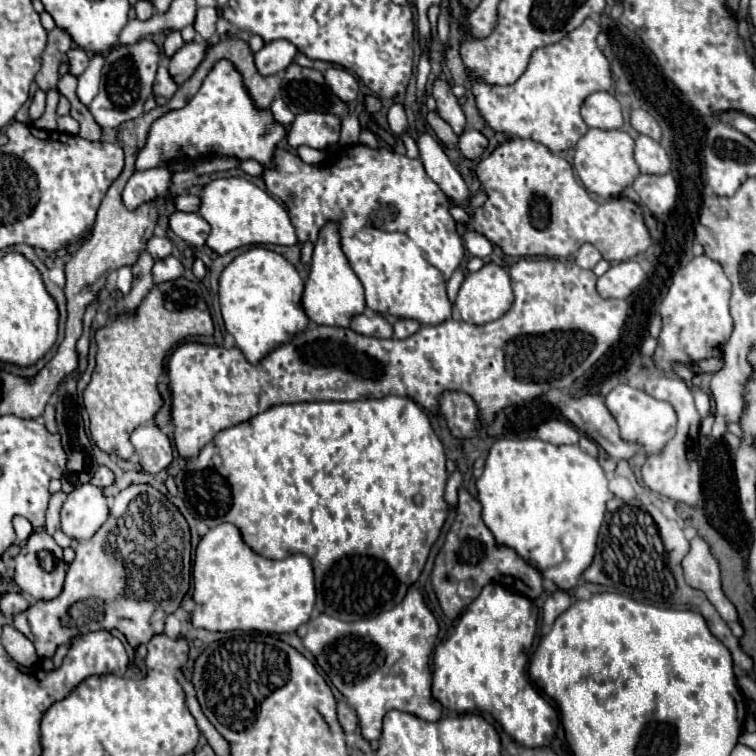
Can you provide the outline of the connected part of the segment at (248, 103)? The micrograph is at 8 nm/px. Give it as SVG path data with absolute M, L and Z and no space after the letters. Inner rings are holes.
M221 59L205 77L197 95L183 109L169 111L151 125L147 145L137 157L137 169L153 169L161 163L169 163L171 159L175 161L179 155L189 155L191 159L231 155L239 159L255 159L265 169L271 169L273 151L283 137L285 127L273 121L269 109L259 111L253 105L241 75L233 69L231 61Z

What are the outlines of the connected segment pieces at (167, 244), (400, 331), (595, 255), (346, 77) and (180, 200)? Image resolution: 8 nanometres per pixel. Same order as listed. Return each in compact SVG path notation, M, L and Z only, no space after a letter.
M151 237L149 243L147 243L147 253L149 253L155 261L169 257L169 255L171 255L171 249L173 249L173 243L171 243L167 237L165 237L165 239L161 239L161 237Z
M399 319L393 325L393 337L405 339L405 337L413 335L417 329L419 329L419 323L417 321L413 321L413 319Z
M585 243L585 245L579 249L579 253L575 255L575 261L577 261L577 265L583 267L583 269L593 269L593 267L601 261L601 253L599 253L593 245Z
M331 67L325 71L325 83L329 85L329 89L345 103L357 99L359 93L359 85L357 79L343 67Z
M181 195L175 199L175 207L179 211L193 211L195 213L195 211L199 211L199 203L201 203L201 199L193 197L193 195Z

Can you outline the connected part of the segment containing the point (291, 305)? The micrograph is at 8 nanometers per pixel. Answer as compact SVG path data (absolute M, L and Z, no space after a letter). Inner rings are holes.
M251 247L241 253L219 277L219 303L225 329L235 337L235 345L253 365L305 331L309 317L305 315L301 297L303 279L297 269L285 257L265 247Z

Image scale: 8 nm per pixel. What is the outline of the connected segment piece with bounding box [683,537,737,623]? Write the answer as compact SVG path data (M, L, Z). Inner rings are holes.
M701 537L691 539L691 549L683 559L683 571L687 585L693 589L701 589L713 603L713 607L719 611L723 621L737 621L737 611L721 589L719 565Z

